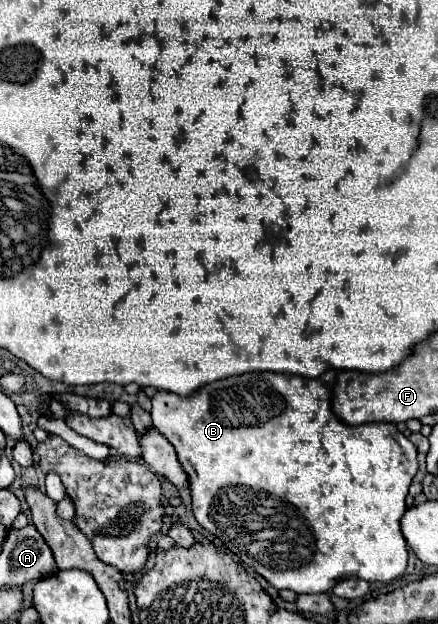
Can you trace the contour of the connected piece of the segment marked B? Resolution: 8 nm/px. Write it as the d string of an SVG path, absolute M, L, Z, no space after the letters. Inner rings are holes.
M255 372L255 374L241 374L241 376L229 376L217 382L211 382L199 390L195 390L189 396L179 396L173 392L157 392L153 396L153 426L175 446L179 462L189 478L189 490L193 498L193 514L197 522L215 534L245 566L261 574L273 588L289 588L297 594L321 594L331 592L331 588L345 578L361 578L367 582L389 582L399 578L405 572L407 566L407 544L399 530L399 520L405 506L405 496L409 492L411 480L417 472L417 450L409 442L405 434L401 434L395 424L367 424L367 426L347 426L343 424L333 412L331 412L331 384L335 382L335 376L323 374L321 378L303 378L293 374L275 374L275 372ZM265 492L269 497L260 497Z

